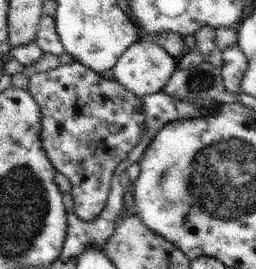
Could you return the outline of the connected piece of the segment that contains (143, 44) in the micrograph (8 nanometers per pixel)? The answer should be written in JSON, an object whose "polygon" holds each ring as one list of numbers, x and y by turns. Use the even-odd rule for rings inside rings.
{"polygon":[[141,38,112,67,115,79,138,98,161,92,177,70,178,59,155,40]]}

